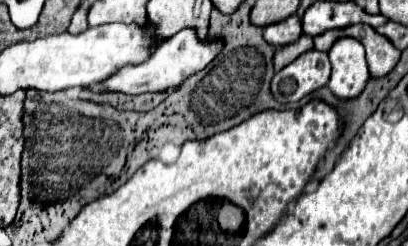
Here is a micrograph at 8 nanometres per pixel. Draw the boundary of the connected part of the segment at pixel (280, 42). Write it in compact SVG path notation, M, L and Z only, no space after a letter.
M289 16L279 24L271 24L263 28L263 38L273 46L285 46L295 42L301 36L301 20L299 16Z

